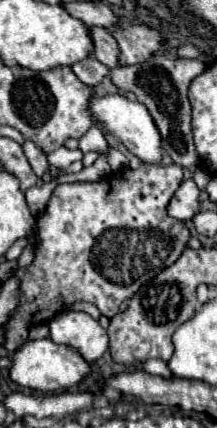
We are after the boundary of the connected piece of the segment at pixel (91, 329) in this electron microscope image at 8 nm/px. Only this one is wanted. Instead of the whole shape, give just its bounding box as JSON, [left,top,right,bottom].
[50,311,110,363]

